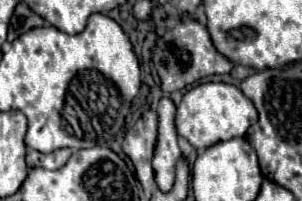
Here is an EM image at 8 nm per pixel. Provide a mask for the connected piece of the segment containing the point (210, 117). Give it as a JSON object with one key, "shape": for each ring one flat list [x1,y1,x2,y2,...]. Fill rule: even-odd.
{"shape":[[205,82,183,94,181,104,177,106,175,126,179,136,183,136,193,148,205,150,221,140,245,136,247,128,255,124,255,118,257,118,257,110,253,102,237,86,223,82]]}

